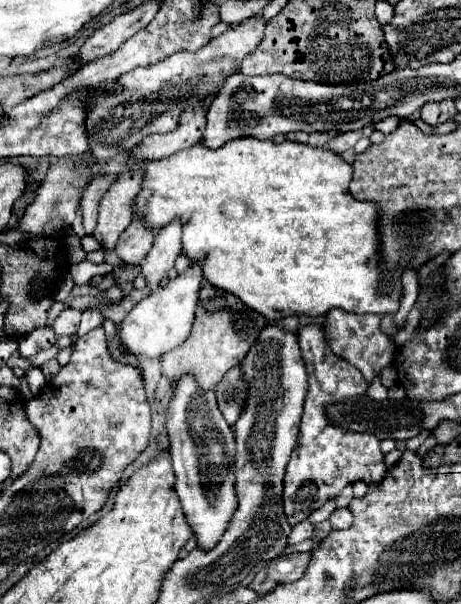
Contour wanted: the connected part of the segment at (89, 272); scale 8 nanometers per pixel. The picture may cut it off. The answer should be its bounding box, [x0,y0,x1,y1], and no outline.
[71,261,113,285]

